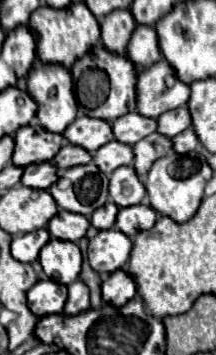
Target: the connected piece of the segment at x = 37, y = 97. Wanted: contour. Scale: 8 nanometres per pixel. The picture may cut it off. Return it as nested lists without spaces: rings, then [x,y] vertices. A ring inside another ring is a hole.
[[[37,64],[27,78],[27,92],[37,102],[37,118],[47,132],[63,134],[77,116],[71,72],[57,64]]]

